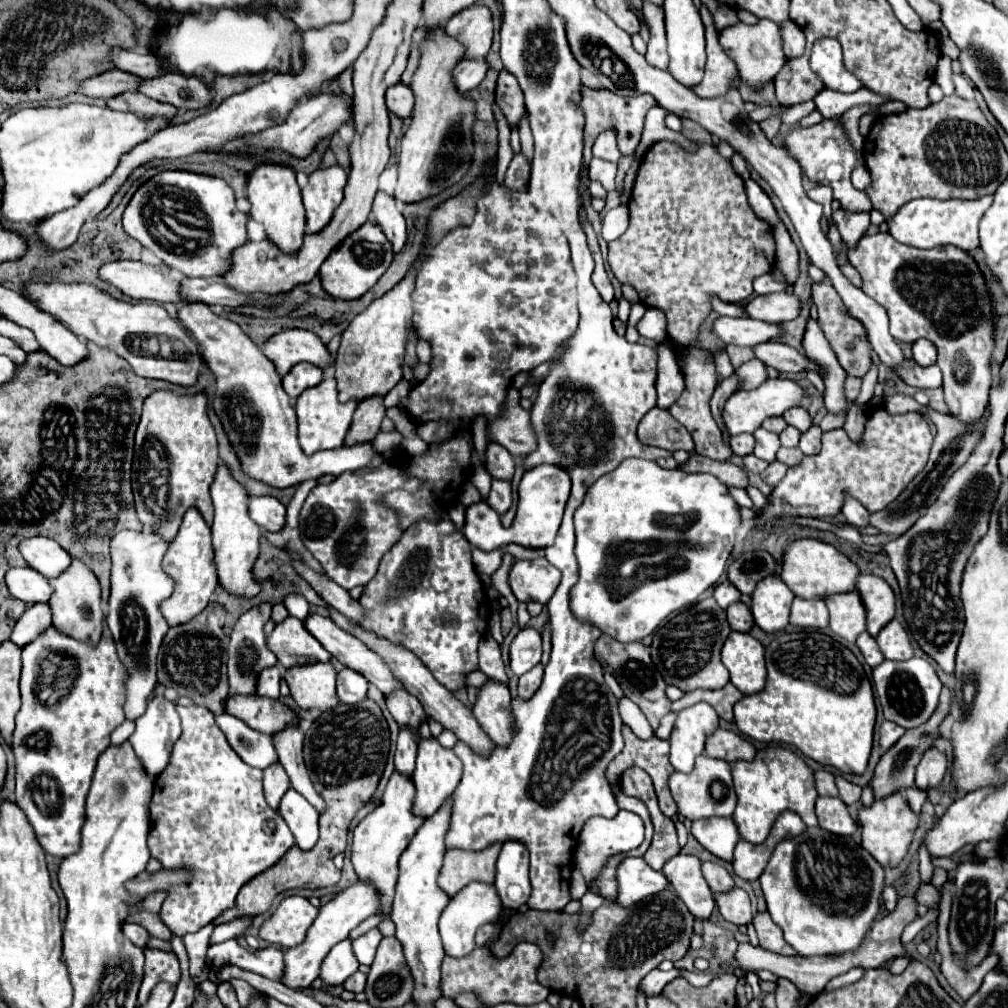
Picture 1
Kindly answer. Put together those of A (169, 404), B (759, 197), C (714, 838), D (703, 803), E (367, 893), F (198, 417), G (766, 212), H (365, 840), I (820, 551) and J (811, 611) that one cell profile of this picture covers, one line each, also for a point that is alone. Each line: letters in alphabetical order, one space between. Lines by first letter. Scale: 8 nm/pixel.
A F
B G
C
D
E
H
I
J

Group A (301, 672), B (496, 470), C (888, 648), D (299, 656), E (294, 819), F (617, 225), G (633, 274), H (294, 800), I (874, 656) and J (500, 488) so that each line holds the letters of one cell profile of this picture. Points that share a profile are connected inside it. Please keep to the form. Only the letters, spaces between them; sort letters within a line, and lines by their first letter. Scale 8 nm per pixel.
A
B
C
D
E H
F
G
I
J

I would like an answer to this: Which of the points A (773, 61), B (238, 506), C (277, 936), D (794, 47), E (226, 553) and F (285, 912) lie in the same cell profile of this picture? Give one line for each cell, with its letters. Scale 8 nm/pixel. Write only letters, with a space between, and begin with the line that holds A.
A
B E
C F
D

